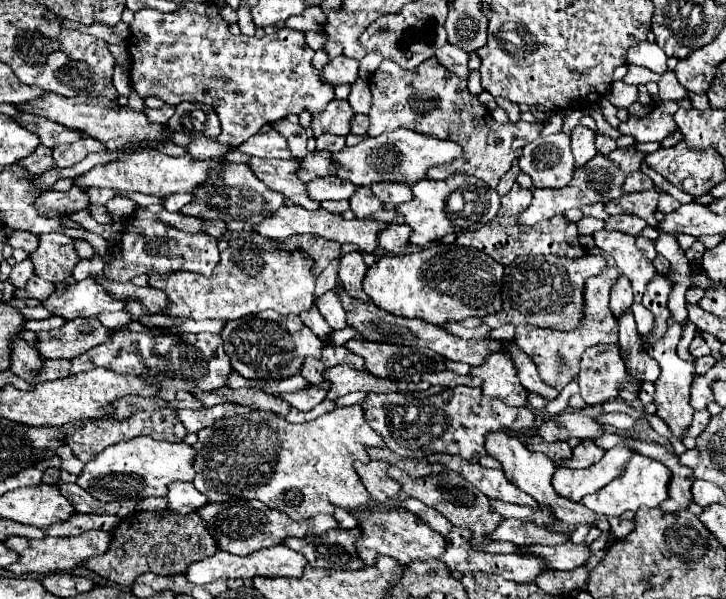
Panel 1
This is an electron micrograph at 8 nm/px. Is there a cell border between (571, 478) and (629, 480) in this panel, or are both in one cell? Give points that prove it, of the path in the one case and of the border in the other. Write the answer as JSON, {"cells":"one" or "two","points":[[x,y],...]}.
{"cells":"two","points":[[582,502],[585,496],[597,493],[610,481],[617,479],[618,475],[622,474],[625,464],[635,454]]}

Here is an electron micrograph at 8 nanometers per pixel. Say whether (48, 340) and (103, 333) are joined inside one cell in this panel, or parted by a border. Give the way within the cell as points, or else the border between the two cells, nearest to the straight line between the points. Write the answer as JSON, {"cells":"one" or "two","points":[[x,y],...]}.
{"cells":"one","points":[[74,347]]}

